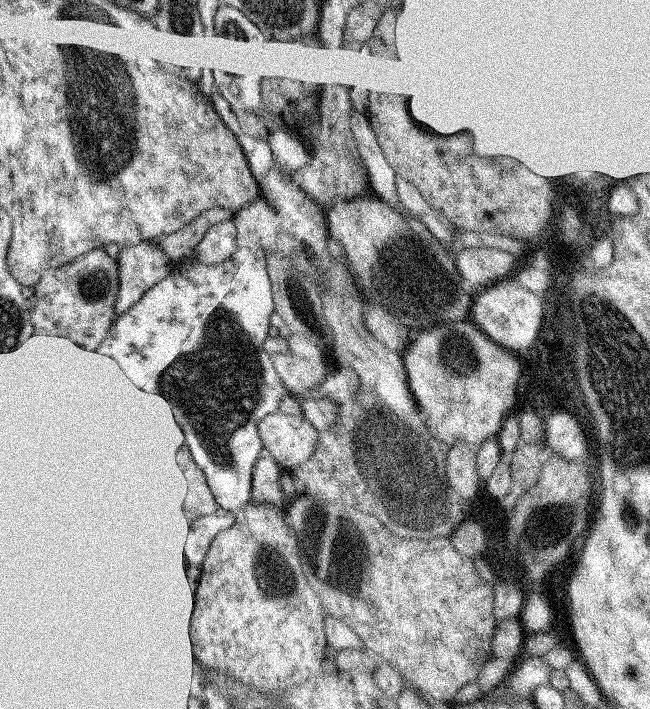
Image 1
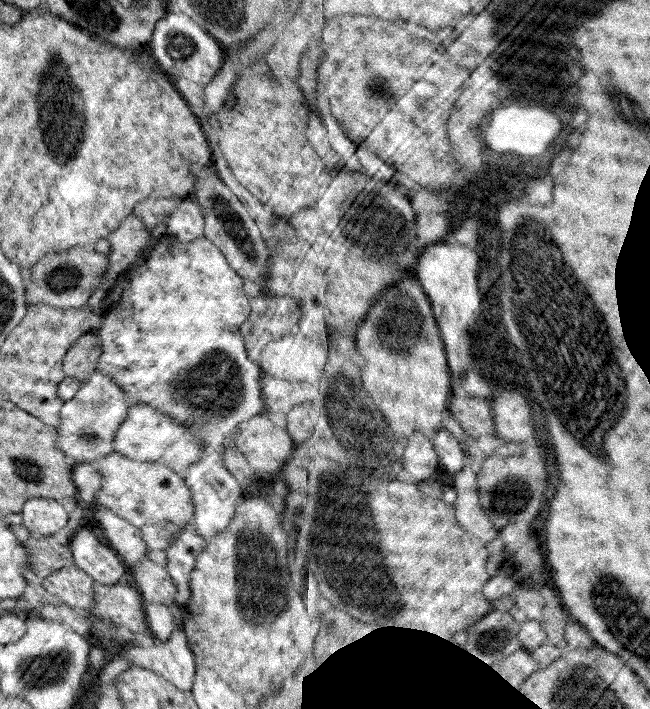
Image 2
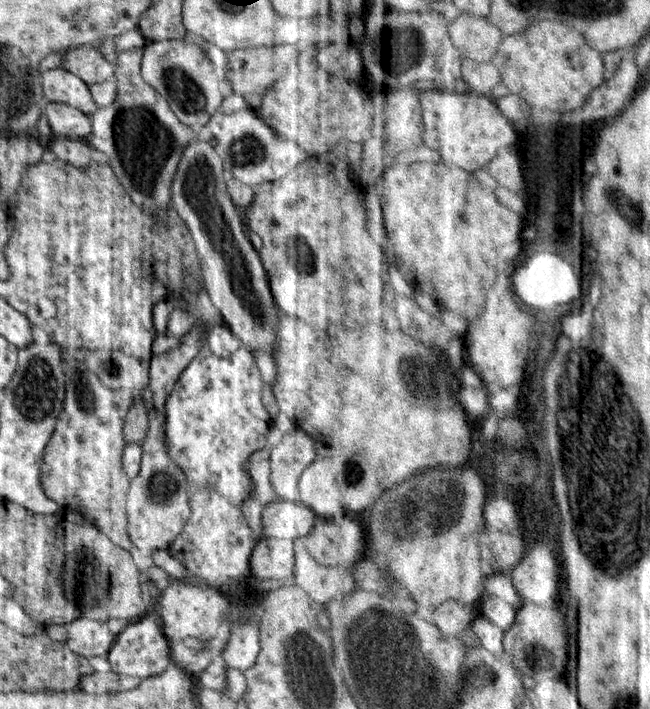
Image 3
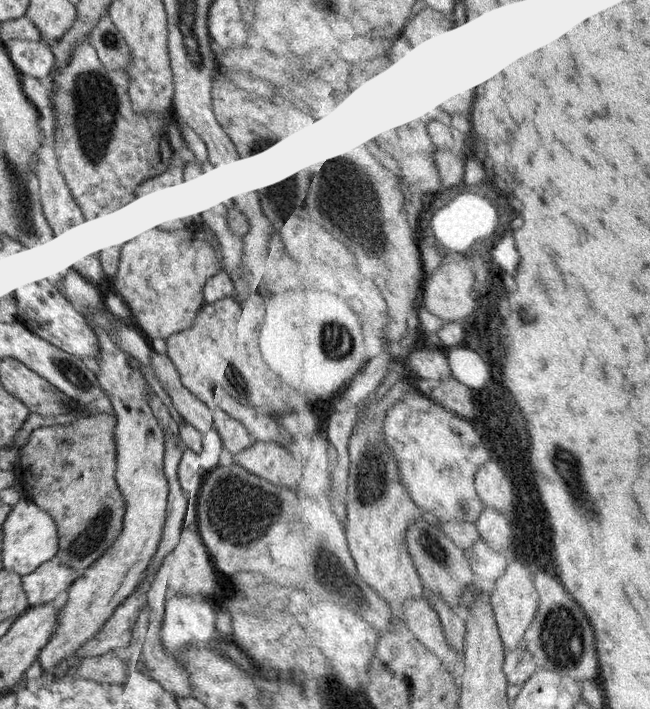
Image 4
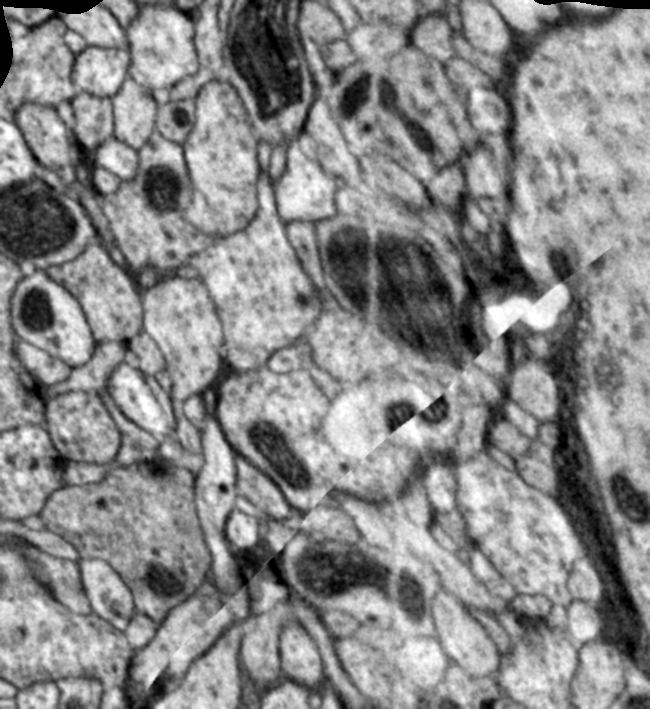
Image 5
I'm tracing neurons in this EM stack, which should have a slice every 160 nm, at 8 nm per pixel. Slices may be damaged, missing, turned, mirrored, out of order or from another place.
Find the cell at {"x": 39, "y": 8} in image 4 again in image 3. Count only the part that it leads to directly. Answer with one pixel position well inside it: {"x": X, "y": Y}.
{"x": 87, "y": 64}

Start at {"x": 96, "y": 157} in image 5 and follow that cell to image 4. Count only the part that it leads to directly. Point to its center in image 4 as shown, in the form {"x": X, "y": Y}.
{"x": 31, "y": 58}

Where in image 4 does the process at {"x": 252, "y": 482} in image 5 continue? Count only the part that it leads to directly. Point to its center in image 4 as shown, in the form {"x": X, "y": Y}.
{"x": 232, "y": 435}

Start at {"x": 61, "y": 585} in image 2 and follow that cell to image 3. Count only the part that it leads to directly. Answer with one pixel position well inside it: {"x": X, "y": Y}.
{"x": 110, "y": 682}

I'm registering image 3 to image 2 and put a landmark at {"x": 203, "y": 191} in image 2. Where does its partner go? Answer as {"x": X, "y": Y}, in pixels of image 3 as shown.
{"x": 242, "y": 303}

